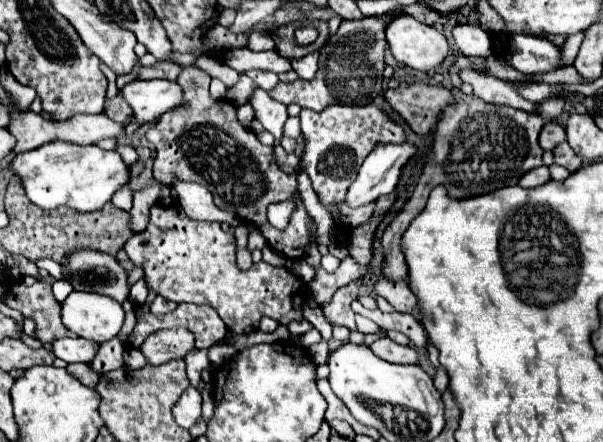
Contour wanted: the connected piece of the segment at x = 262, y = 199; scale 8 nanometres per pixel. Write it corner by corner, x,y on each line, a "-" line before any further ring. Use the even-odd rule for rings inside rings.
181,65
181,73
177,77
177,83
183,87
183,93
185,93
185,99
187,99
185,109
175,109
173,113
165,113
165,117
161,117
161,121
153,123
145,133
147,139
157,149
157,159
153,163
155,181
159,181
163,185
173,185
173,179
179,179
179,181
185,181
185,183
193,181
193,183
205,185
209,189
209,193
213,195
213,201
219,209
233,211
245,223
251,223
253,227
257,227
263,233
263,237
267,239
269,247
275,249
277,253
285,255
287,259
301,259
305,255
305,247
309,243
307,225
311,223
305,207
297,207
293,211
285,231
279,231
279,229
271,227
269,221
267,221
267,207
271,203
279,203
279,201
285,201
285,199
291,199
291,197
295,197
297,203
301,203
299,201
299,191
297,191
297,177
283,173
279,169
279,165
275,163
273,147
265,147
253,131
245,129
239,123
237,107
233,103
229,103
227,99
213,99
209,95
209,75
205,71
201,71
193,65
189,65
189,67

